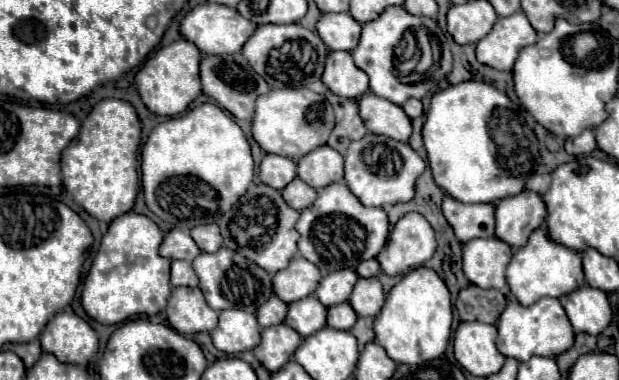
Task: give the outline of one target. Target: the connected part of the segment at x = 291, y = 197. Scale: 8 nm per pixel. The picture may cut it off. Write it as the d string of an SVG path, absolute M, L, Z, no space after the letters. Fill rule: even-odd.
M294 178L284 190L282 190L282 194L284 194L284 200L292 206L292 208L296 208L296 210L304 210L304 208L308 208L314 200L316 200L316 190L312 188L312 186L308 186L304 180L300 180L300 178Z

